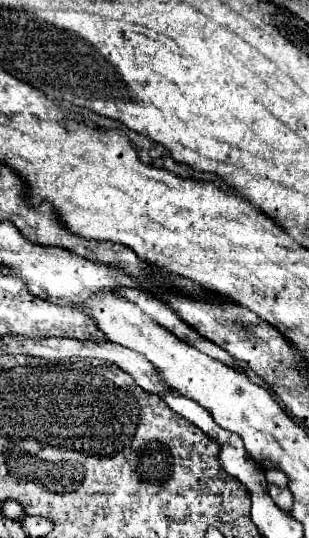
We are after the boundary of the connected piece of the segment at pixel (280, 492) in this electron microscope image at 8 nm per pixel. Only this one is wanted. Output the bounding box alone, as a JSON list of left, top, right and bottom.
[268,485,292,511]

